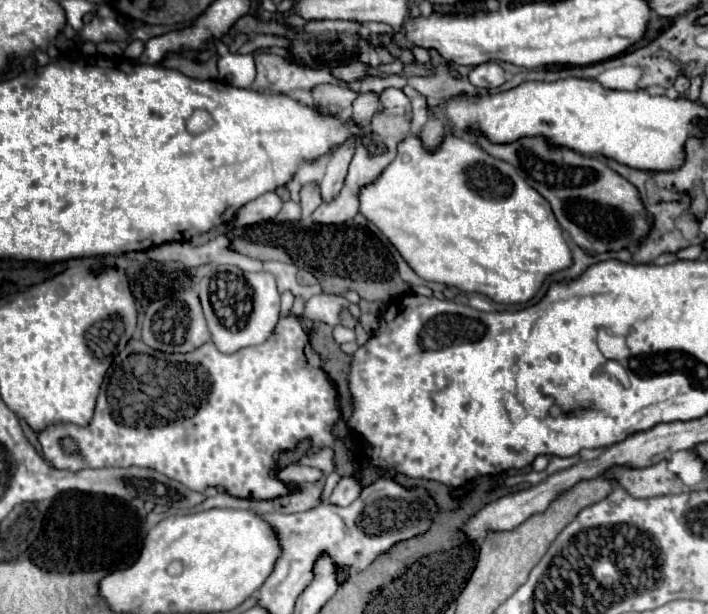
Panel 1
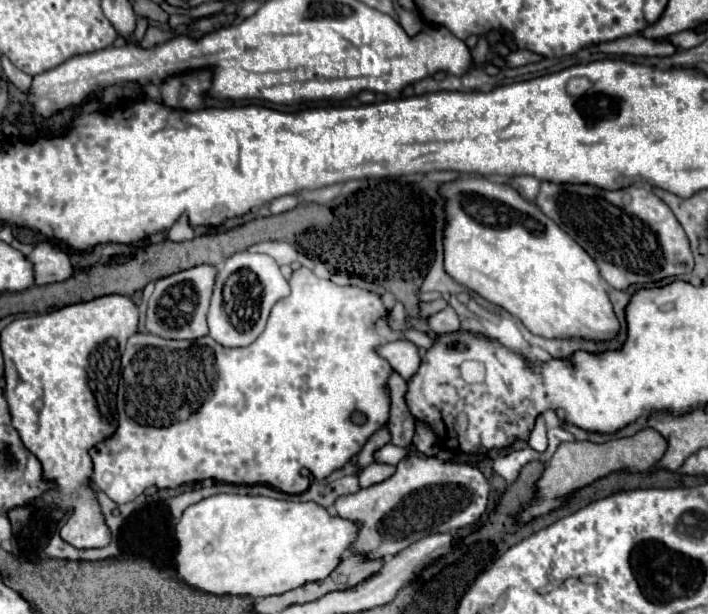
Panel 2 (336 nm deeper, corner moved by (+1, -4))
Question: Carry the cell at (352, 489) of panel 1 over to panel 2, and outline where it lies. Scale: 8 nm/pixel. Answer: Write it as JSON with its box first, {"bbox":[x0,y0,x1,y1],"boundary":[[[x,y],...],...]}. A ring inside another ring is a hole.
{"bbox":[359,462,395,488],"boundary":[[[373,462],[373,464],[369,464],[367,468],[363,468],[363,472],[359,474],[359,484],[361,484],[361,488],[367,488],[367,486],[373,486],[373,484],[379,484],[379,482],[387,480],[393,472],[395,472],[395,466]]]}

